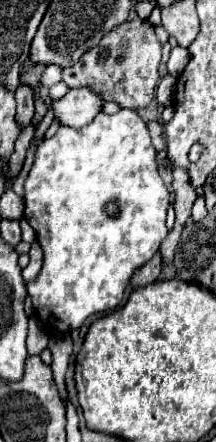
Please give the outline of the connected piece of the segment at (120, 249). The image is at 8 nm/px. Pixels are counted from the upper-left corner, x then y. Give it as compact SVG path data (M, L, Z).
M119 110L117 114L99 114L91 126L83 126L83 128L69 128L69 126L61 126L57 130L57 134L49 140L43 140L43 144L37 148L35 154L35 162L33 168L25 180L25 220L31 224L31 228L37 234L37 242L43 248L43 268L39 272L39 276L27 284L27 292L33 298L33 306L35 312L41 320L41 324L45 326L47 332L51 334L67 334L75 328L79 328L85 318L93 316L93 314L101 314L101 312L113 312L125 294L125 288L129 284L131 274L135 272L135 268L147 264L153 254L159 250L161 242L167 238L169 230L165 226L165 214L167 214L167 206L171 202L171 194L165 188L159 172L157 172L157 162L155 162L155 148L151 144L149 132L145 122L139 118L139 114L135 110Z

